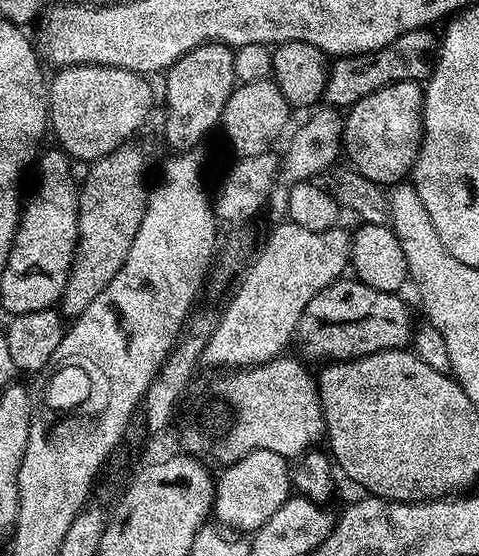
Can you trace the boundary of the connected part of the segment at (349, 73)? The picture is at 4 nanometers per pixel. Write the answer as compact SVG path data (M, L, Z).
M417 28L408 34L400 34L388 46L375 52L361 52L355 56L339 56L329 65L324 100L331 108L348 110L360 98L368 98L376 90L389 84L413 80L422 82L434 71L436 36L430 28Z

